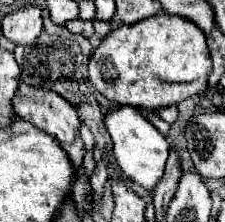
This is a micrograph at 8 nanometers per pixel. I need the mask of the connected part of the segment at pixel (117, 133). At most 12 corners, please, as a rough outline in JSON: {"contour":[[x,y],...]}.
{"contour":[[134,107],[110,109],[104,125],[128,179],[152,191],[168,141]]}

